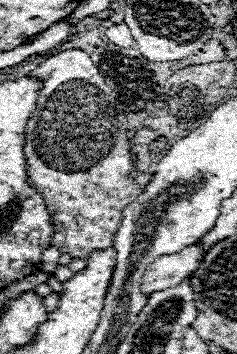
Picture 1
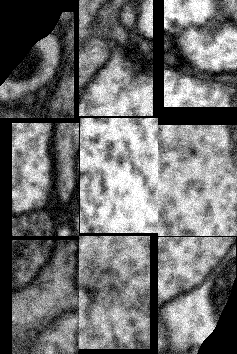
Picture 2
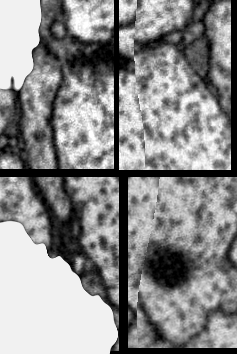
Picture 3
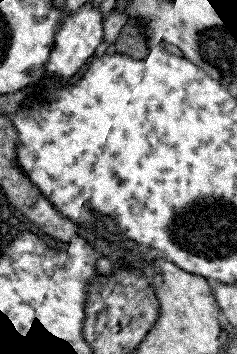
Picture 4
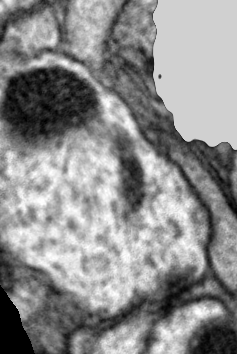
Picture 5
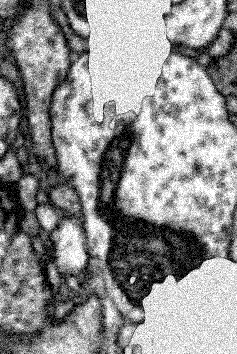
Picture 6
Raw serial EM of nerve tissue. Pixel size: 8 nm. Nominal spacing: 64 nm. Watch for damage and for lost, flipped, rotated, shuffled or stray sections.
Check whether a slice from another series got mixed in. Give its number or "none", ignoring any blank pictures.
1

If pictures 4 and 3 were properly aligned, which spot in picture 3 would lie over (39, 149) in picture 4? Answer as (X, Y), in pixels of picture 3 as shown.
(72, 104)

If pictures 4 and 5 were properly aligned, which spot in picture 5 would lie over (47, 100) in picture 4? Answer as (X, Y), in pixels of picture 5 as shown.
(169, 280)

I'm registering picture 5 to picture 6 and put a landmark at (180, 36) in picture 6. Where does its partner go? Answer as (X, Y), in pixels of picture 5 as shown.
(116, 335)

